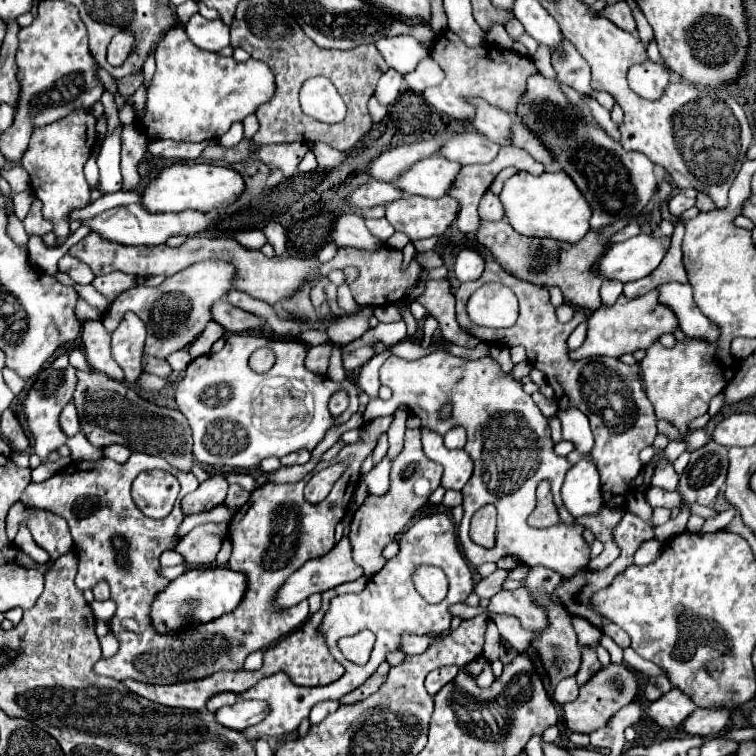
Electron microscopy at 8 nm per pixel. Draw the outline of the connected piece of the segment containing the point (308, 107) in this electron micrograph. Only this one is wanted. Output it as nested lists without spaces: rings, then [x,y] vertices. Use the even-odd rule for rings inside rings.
[[[311,77],[299,93],[303,111],[323,123],[339,123],[345,117],[345,103],[327,77]]]

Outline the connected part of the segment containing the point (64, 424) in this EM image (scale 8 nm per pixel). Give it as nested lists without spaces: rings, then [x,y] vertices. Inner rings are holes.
[[[73,403],[65,405],[65,409],[61,411],[59,425],[61,425],[61,429],[63,429],[63,433],[67,437],[73,437],[73,435],[79,433],[79,417],[77,417],[77,411],[75,411],[75,405]]]

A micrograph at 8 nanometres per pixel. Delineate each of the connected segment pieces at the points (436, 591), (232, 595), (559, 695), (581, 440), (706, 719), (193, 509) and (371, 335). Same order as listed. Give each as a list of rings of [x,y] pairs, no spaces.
[[[427,565],[417,567],[413,579],[415,579],[415,589],[429,603],[439,603],[447,593],[447,577],[437,567],[427,567]]]
[[[195,567],[173,579],[161,593],[157,593],[149,619],[153,621],[153,629],[159,629],[159,633],[181,633],[193,625],[213,621],[223,613],[233,611],[243,599],[245,589],[247,581],[243,573],[225,567]]]
[[[567,677],[563,681],[559,681],[559,685],[555,687],[555,701],[557,703],[567,703],[567,701],[573,701],[579,693],[579,685],[575,681],[575,677]]]
[[[567,409],[557,411],[557,417],[563,423],[563,439],[571,441],[575,445],[575,451],[589,455],[593,449],[593,435],[585,413],[581,413],[579,409]]]
[[[695,709],[691,717],[683,723],[683,731],[687,735],[697,735],[697,737],[711,737],[717,735],[725,729],[729,721],[729,711],[725,709]]]
[[[211,475],[207,477],[197,491],[189,493],[181,499],[181,511],[183,515],[193,515],[193,513],[201,513],[201,511],[209,511],[217,505],[221,505],[227,497],[227,479],[225,475]]]
[[[395,321],[395,323],[379,323],[375,329],[369,329],[361,339],[349,343],[347,347],[343,347],[343,353],[369,345],[373,341],[383,341],[383,343],[397,343],[403,341],[407,337],[407,327],[403,321]]]

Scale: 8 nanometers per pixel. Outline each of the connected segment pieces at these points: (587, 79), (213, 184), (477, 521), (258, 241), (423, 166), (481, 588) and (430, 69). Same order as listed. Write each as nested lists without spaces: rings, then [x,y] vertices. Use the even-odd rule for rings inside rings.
[[[563,41],[563,57],[553,57],[553,67],[557,71],[557,79],[569,87],[573,87],[577,93],[591,97],[591,71],[587,61],[577,53],[577,49],[571,45],[571,41]]]
[[[173,163],[171,167],[163,167],[145,187],[141,193],[141,205],[149,211],[157,213],[177,213],[177,211],[201,211],[209,213],[219,207],[225,207],[227,203],[235,201],[245,189],[245,183],[241,175],[233,169],[219,167],[219,165],[209,165],[209,163]]]
[[[485,505],[471,517],[471,539],[479,545],[493,547],[495,543],[495,507]]]
[[[255,229],[255,231],[241,231],[241,233],[235,233],[233,239],[237,241],[243,241],[245,247],[249,249],[261,249],[265,243],[267,243],[267,237],[261,229]]]
[[[433,155],[411,165],[405,173],[401,173],[401,177],[393,181],[393,185],[397,185],[399,189],[403,189],[403,193],[409,193],[409,195],[437,199],[447,195],[459,169],[461,169],[459,163]]]
[[[497,569],[497,571],[493,571],[489,577],[481,579],[481,581],[475,585],[473,593],[477,593],[479,599],[489,599],[489,597],[493,597],[495,593],[501,591],[501,585],[503,585],[505,579],[507,579],[507,571]]]
[[[427,57],[417,65],[417,69],[413,73],[405,75],[405,81],[411,91],[421,93],[427,87],[439,85],[443,81],[443,73],[441,73],[441,67],[431,57]]]

